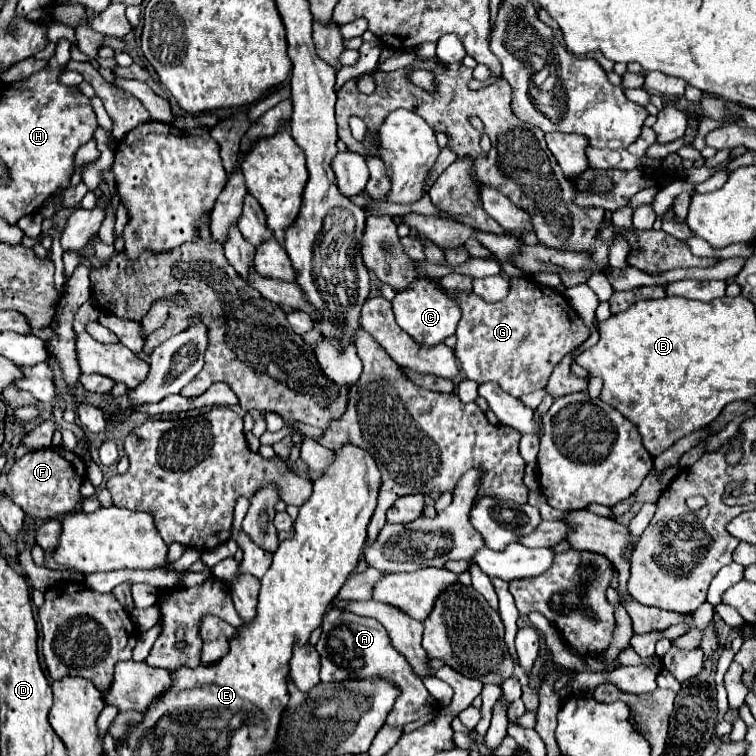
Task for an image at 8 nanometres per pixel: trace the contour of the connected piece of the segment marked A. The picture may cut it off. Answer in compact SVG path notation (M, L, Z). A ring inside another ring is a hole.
M332 608L324 616L322 628L324 632L316 644L316 650L320 654L322 682L346 680L346 678L374 678L374 676L392 680L400 688L400 696L396 698L396 704L388 714L386 724L390 726L404 726L436 710L436 700L426 690L424 682L412 674L412 668L402 658L402 654L394 650L386 628L376 618L362 618L362 616L344 612L340 608Z

